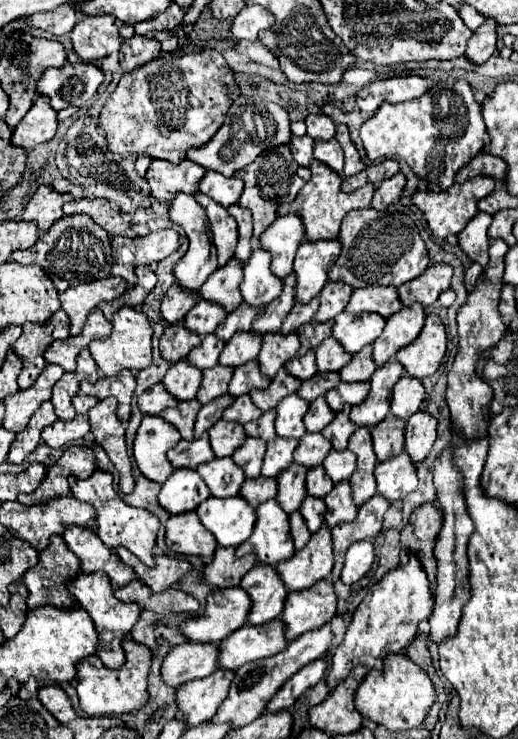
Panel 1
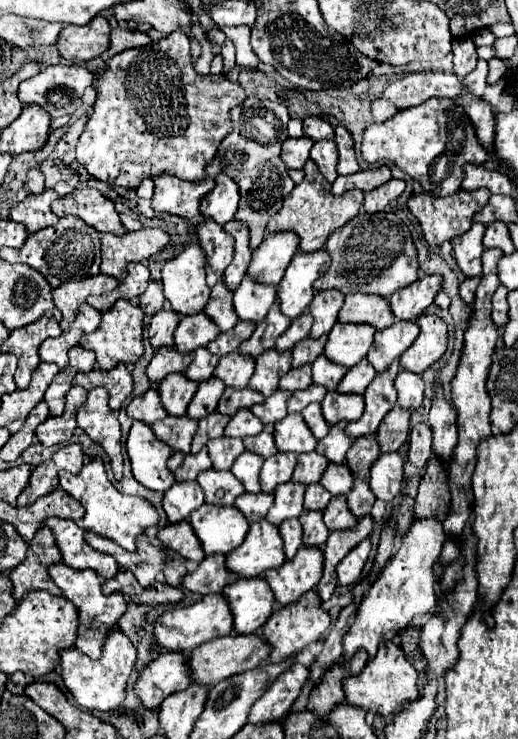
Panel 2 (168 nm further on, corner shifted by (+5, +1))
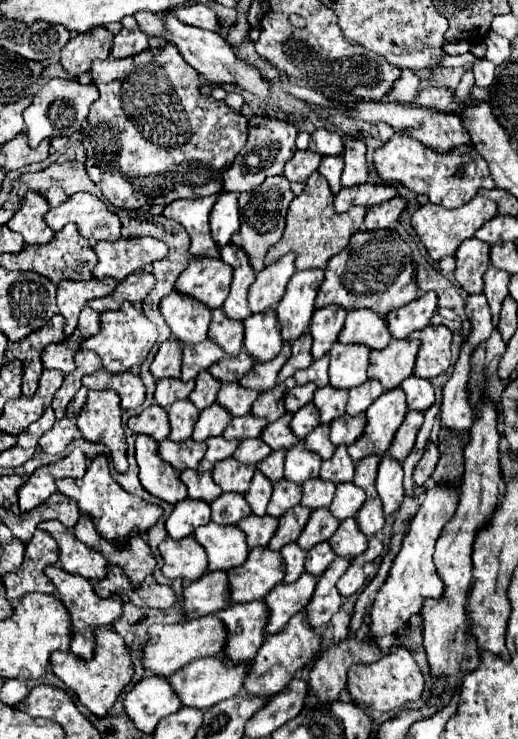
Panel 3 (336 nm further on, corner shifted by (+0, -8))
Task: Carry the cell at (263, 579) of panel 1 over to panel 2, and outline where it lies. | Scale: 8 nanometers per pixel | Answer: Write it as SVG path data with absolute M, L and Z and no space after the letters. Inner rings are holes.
M239 578L235 584L225 586L223 594L229 600L229 606L233 612L233 626L239 634L257 632L267 622L267 618L271 616L271 612L275 608L275 594L269 588L265 578Z

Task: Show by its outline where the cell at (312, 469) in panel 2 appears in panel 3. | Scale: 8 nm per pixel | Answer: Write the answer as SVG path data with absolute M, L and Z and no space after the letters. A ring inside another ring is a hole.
M310 479L302 485L302 503L308 509L320 509L320 507L330 507L332 497L334 497L336 485L322 481L322 479Z

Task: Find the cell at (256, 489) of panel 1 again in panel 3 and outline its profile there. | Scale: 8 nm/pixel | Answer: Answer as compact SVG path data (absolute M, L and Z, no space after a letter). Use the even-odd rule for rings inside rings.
M250 515L250 517L244 517L238 527L244 531L246 535L246 541L248 541L248 547L266 547L272 539L272 535L276 533L276 527L278 527L278 519L270 517L270 515L264 515L264 517L256 517L256 515Z

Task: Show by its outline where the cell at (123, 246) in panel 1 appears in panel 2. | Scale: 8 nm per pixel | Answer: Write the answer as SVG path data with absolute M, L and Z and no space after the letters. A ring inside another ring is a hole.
M141 228L137 232L127 232L125 236L103 234L101 238L101 272L117 278L119 282L127 276L129 262L141 262L161 252L171 236L163 230Z

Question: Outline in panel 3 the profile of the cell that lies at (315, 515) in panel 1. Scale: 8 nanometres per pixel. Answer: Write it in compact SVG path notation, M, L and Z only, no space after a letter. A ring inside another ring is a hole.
M328 541L326 543L318 543L312 551L308 551L308 557L306 557L306 573L314 575L314 577L322 575L330 567L330 563L334 561L334 557L336 555L332 553Z

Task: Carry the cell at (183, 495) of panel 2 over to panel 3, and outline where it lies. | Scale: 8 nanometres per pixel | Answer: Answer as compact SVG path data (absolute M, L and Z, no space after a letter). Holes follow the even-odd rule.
M184 499L174 505L172 515L166 521L166 531L172 539L184 539L200 525L210 523L210 505L204 501Z

